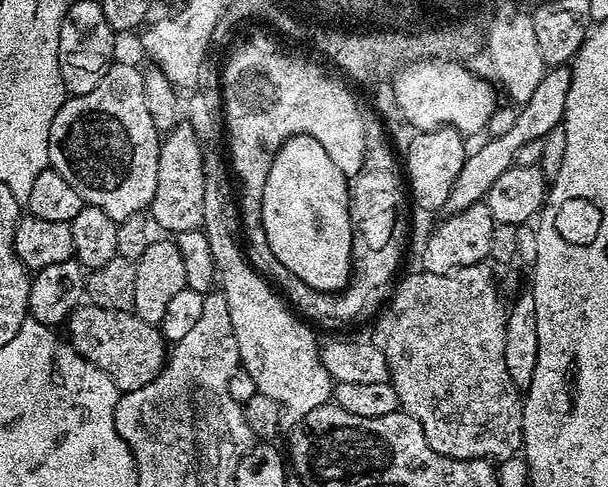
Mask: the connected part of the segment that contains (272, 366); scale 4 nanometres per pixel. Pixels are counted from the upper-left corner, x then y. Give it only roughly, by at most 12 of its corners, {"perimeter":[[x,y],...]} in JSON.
{"perimeter":[[203,78],[204,217],[240,367],[303,419],[334,380],[305,318],[255,269],[226,220],[222,89]]}

